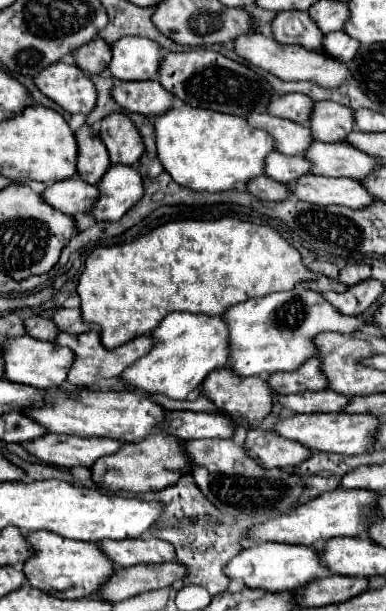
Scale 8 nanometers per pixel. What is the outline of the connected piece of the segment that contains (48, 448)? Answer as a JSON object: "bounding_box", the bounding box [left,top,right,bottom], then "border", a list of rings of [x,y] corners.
{"bounding_box":[25,435,121,467],"border":[[[53,435],[27,443],[25,449],[39,457],[43,463],[51,463],[57,467],[91,467],[99,457],[113,455],[121,449],[121,441],[117,439],[83,439],[73,435]]]}

